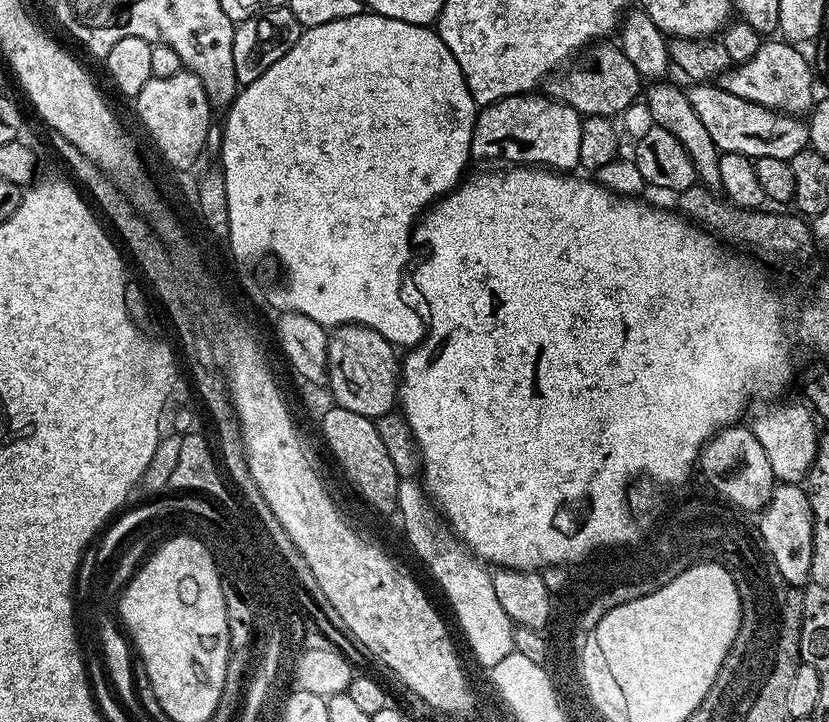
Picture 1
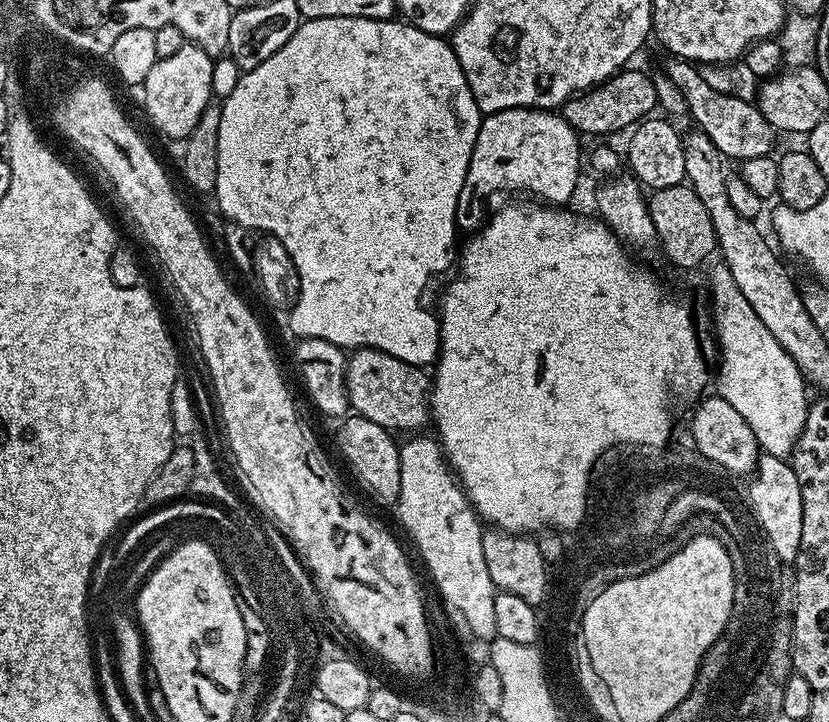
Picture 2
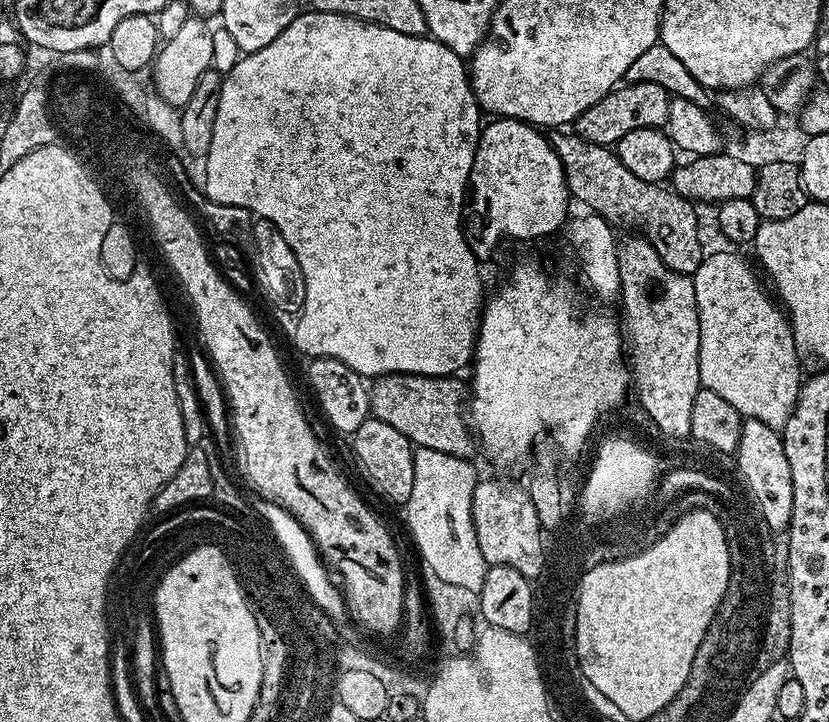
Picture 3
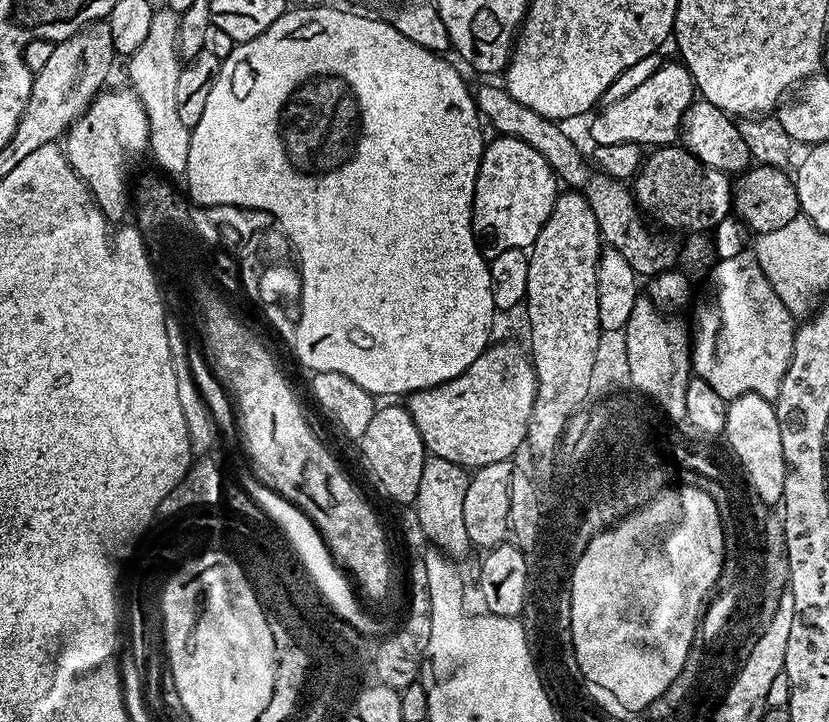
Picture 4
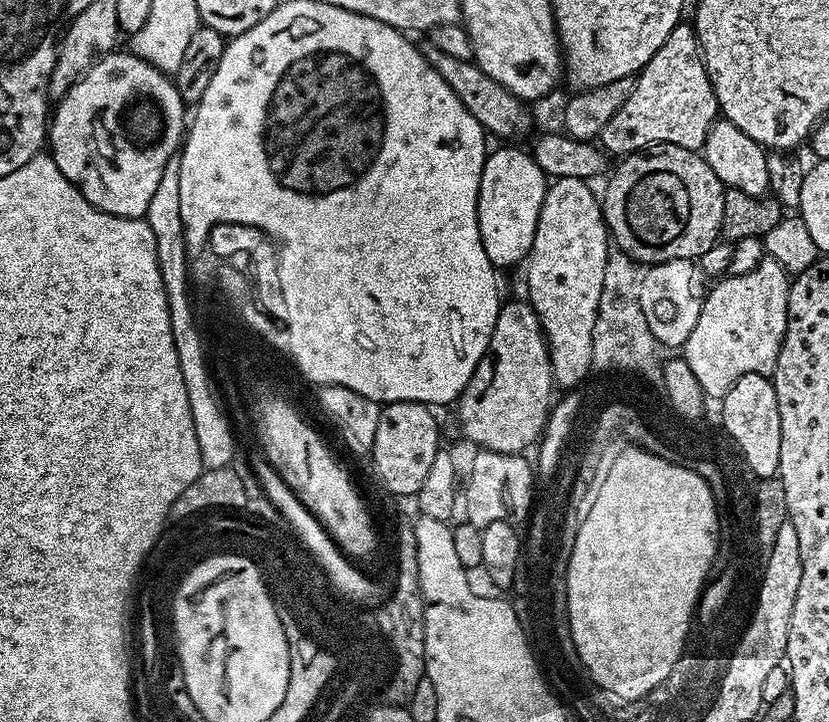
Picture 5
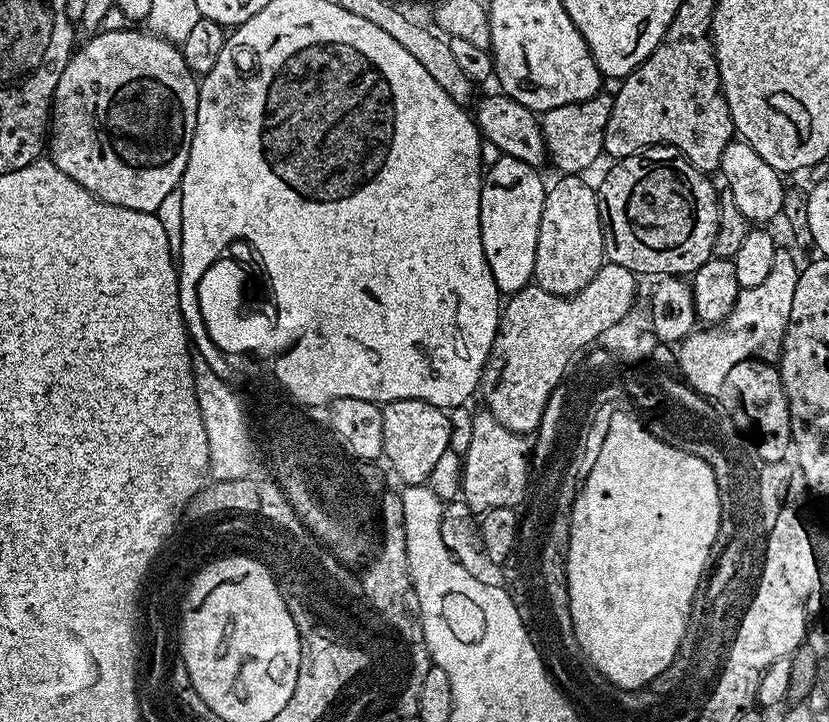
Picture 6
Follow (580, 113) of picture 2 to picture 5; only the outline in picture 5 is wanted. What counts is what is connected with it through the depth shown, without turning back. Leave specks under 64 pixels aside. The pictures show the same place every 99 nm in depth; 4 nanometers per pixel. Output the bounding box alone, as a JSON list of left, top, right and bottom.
[599,22,720,158]

